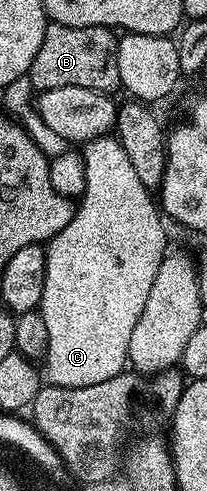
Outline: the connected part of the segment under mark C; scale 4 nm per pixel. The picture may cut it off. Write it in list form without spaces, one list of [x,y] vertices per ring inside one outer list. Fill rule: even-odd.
[[[118,136],[95,137],[82,146],[81,156],[85,163],[85,191],[71,222],[46,246],[47,270],[41,306],[45,328],[49,331],[45,377],[50,384],[66,389],[105,383],[124,372],[128,364],[129,335],[133,335],[133,327],[137,327],[137,319],[145,311],[149,287],[153,287],[157,267],[168,248],[164,218],[152,194],[137,179]]]

